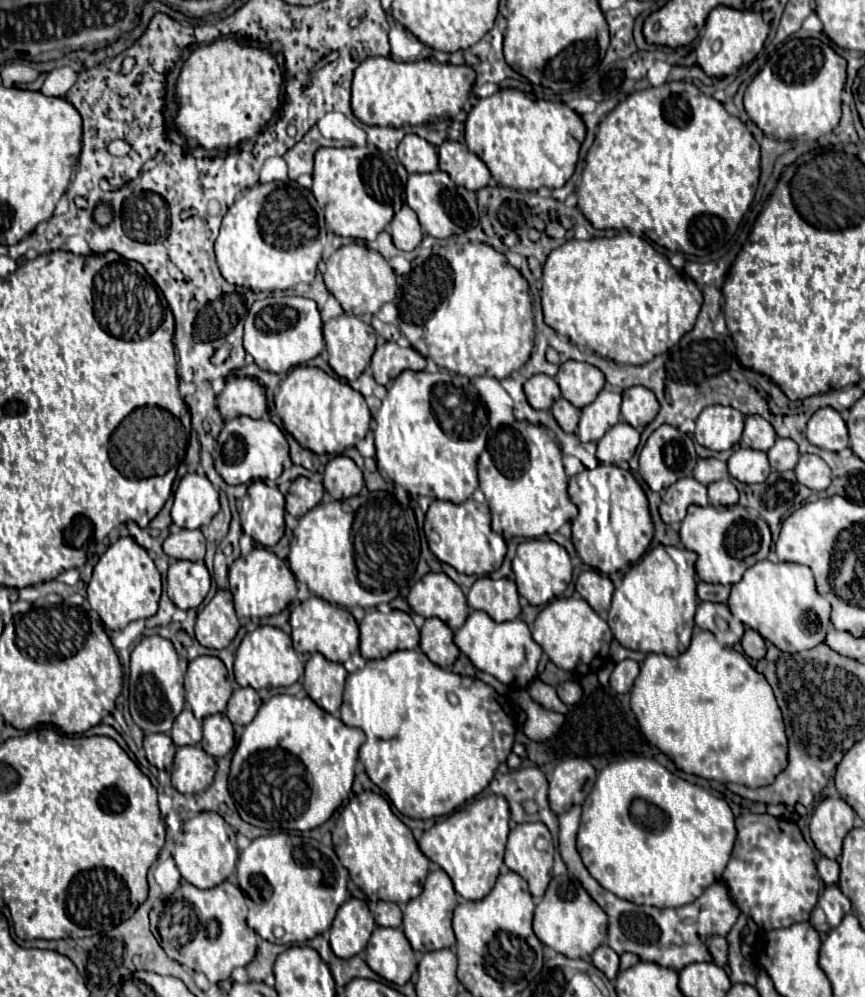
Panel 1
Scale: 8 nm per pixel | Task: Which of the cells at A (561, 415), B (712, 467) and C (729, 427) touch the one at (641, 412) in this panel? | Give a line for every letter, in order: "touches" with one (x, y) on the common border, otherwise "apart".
A: apart
B: apart
C: apart

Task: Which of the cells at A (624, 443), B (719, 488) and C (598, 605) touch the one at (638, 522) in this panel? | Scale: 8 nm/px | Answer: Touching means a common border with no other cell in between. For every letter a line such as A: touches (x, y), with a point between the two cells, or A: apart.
A: touches (608, 463)
B: apart
C: touches (598, 571)

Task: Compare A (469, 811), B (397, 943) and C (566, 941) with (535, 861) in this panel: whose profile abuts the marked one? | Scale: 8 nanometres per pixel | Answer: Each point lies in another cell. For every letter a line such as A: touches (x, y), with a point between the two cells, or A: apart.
A: touches (507, 836)
B: apart
C: touches (547, 887)

